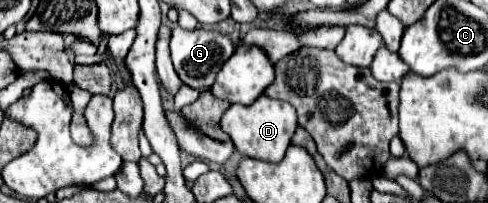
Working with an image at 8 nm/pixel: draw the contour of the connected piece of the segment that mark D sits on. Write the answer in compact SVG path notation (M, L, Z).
M261 95L251 105L231 105L221 117L221 129L233 139L241 155L279 163L285 157L285 151L297 129L297 111L287 101L275 101L267 95Z

